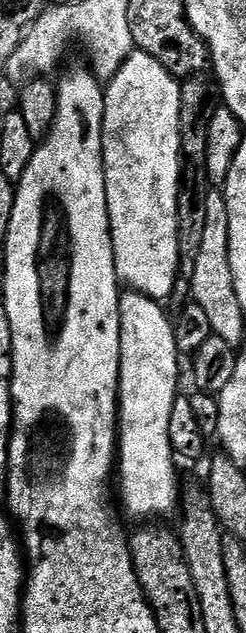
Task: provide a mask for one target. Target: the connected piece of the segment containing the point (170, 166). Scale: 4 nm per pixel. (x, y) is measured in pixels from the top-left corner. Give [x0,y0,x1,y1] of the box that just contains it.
[101,52,183,300]

